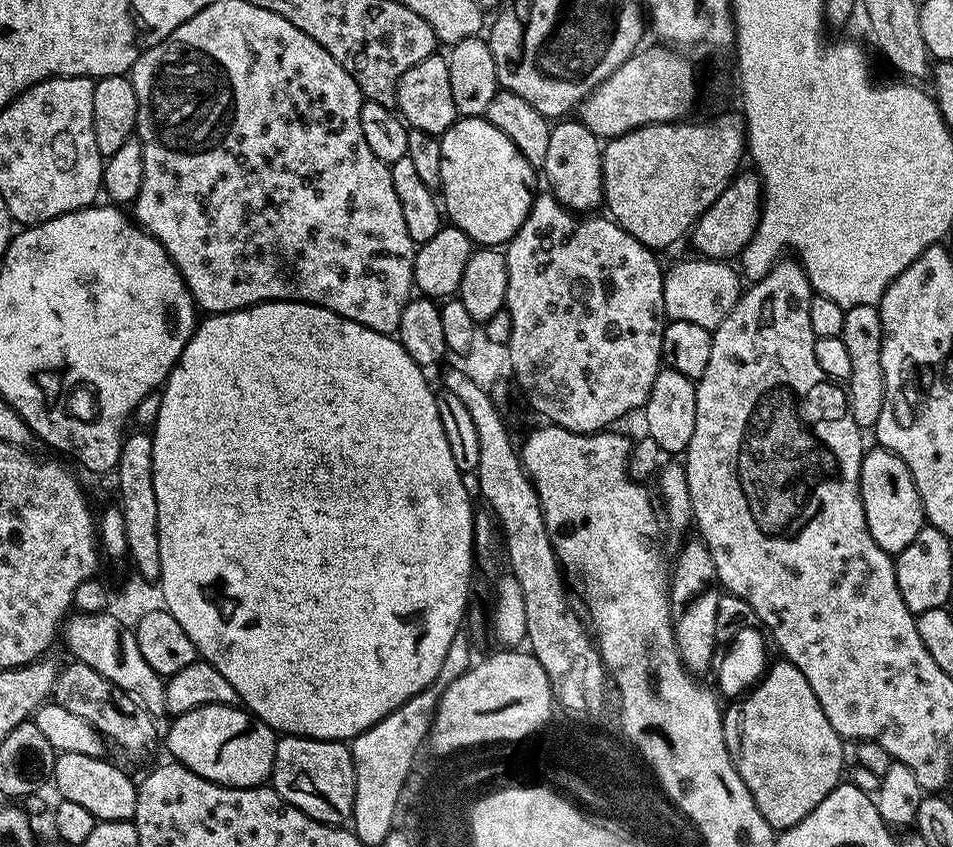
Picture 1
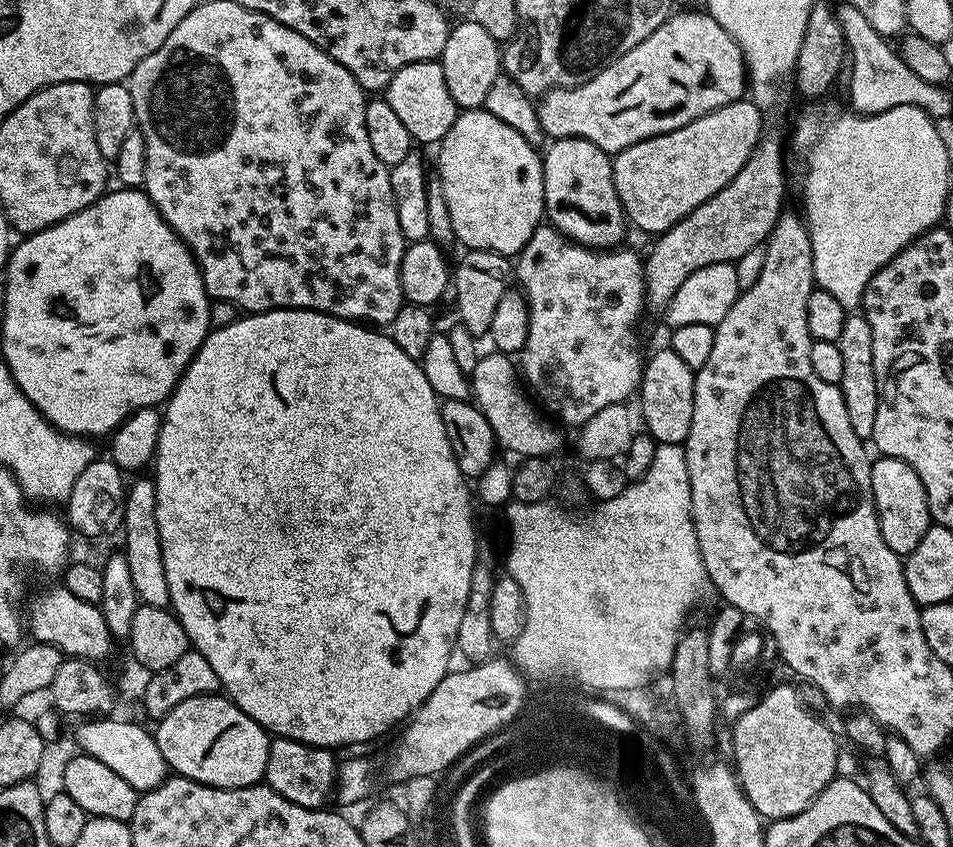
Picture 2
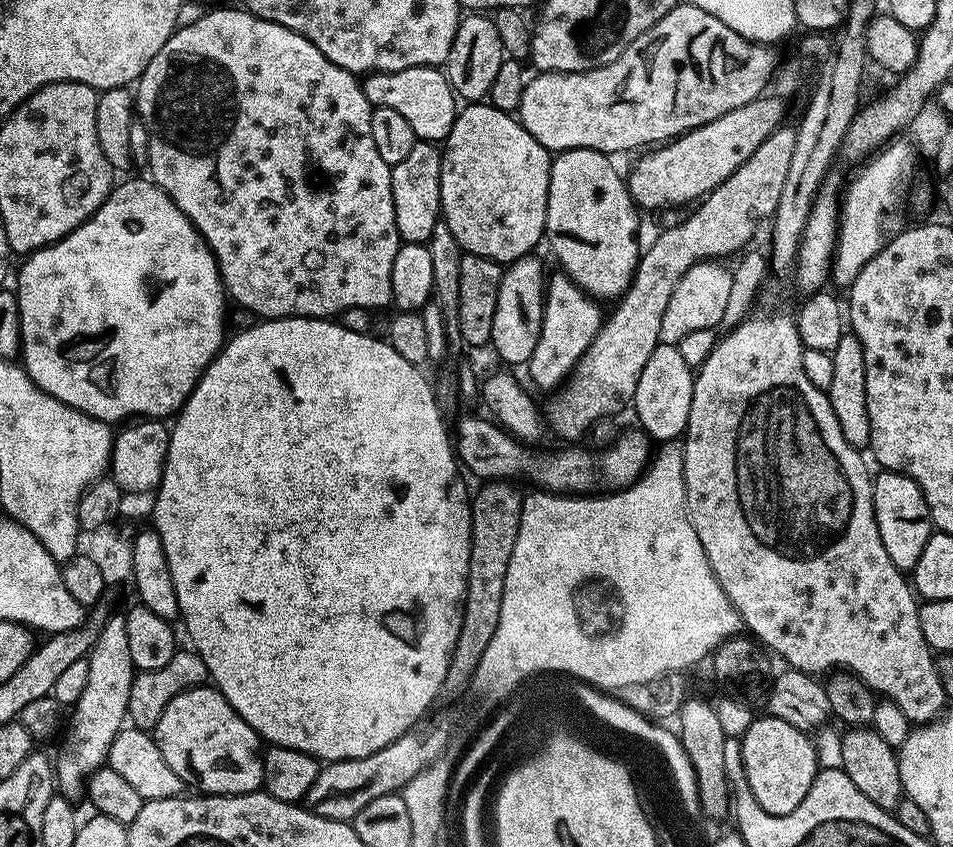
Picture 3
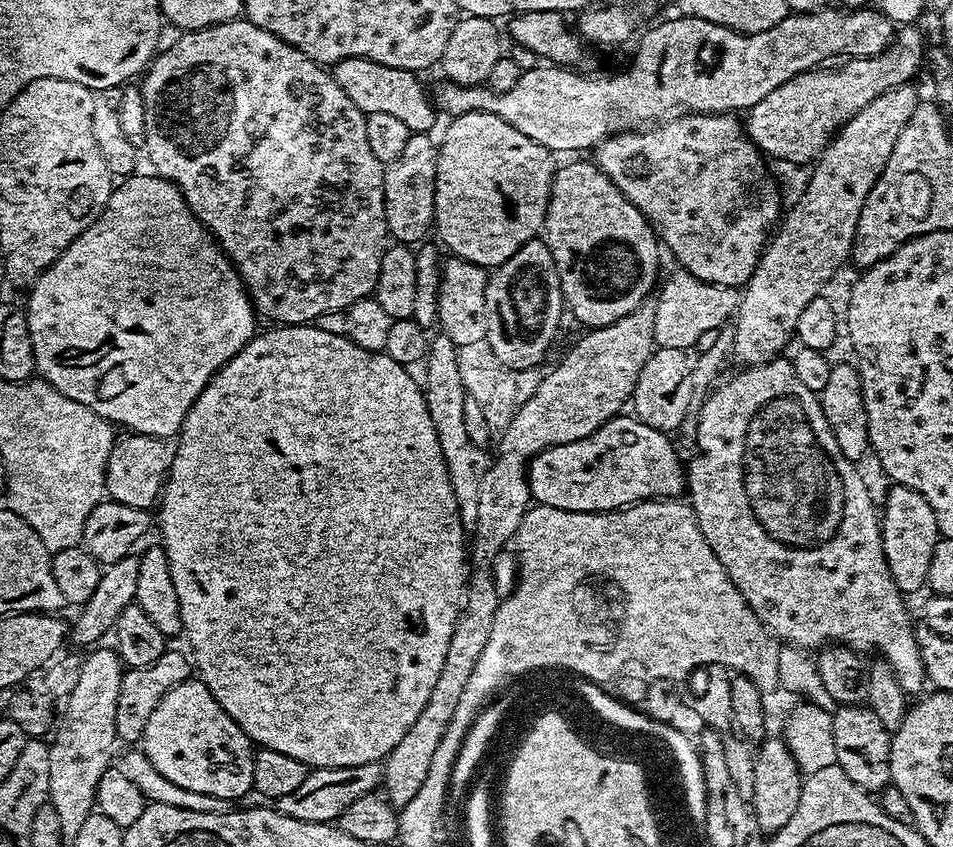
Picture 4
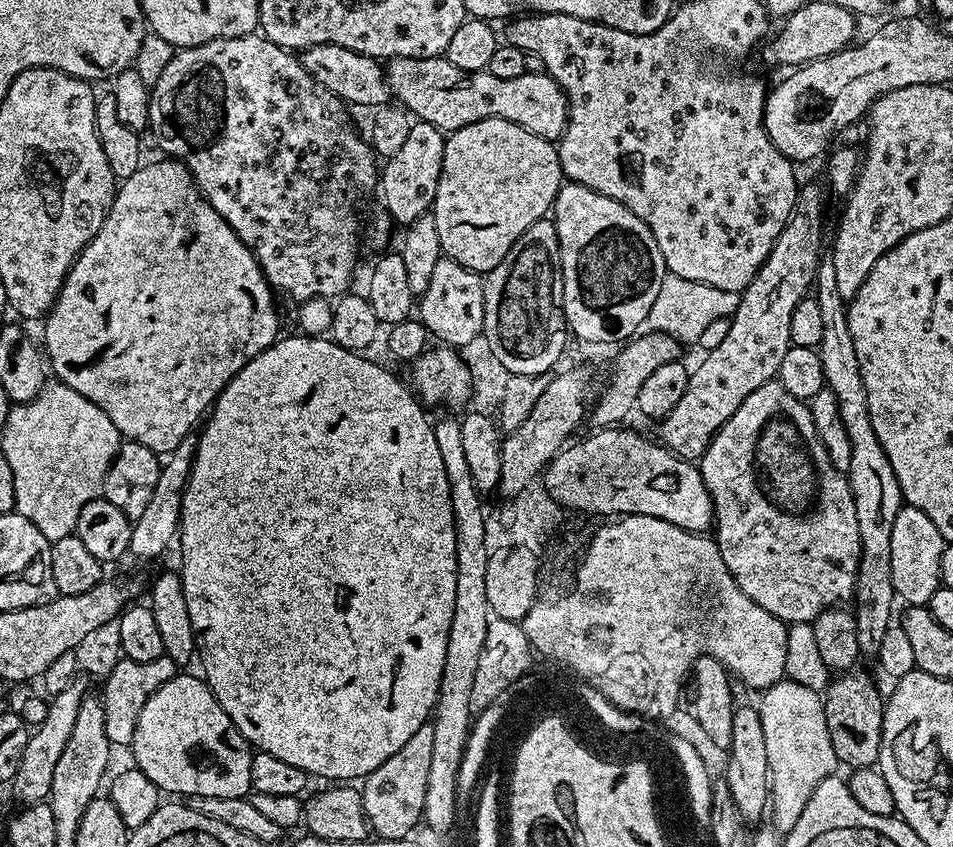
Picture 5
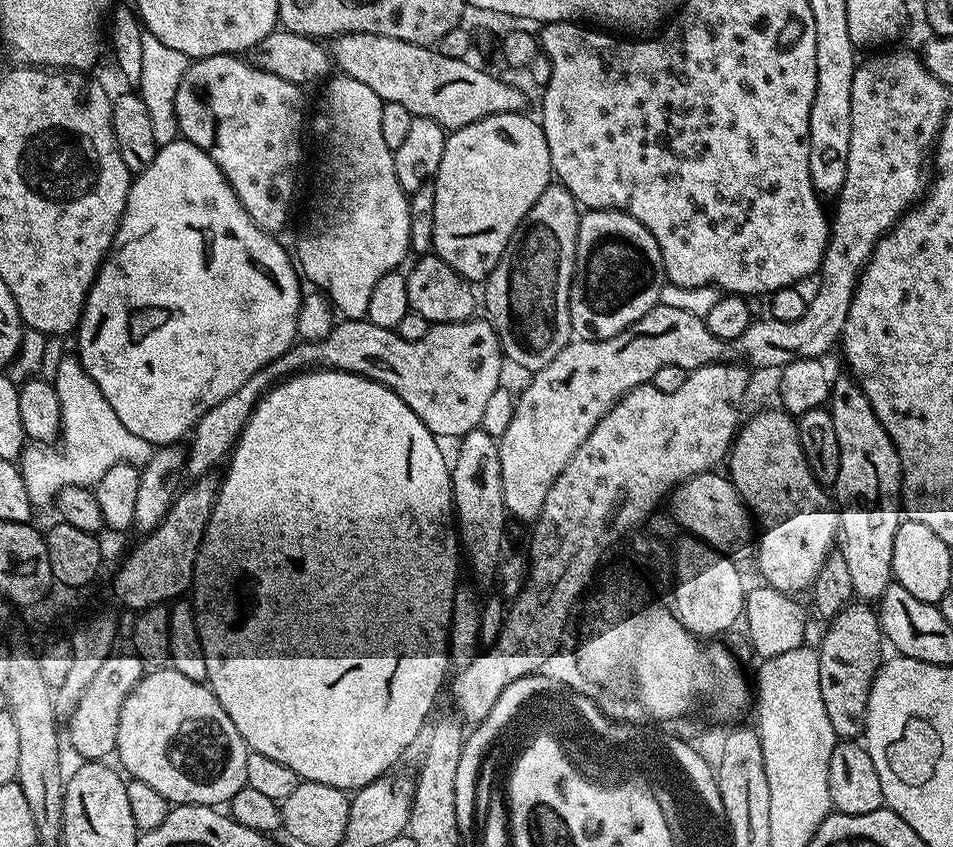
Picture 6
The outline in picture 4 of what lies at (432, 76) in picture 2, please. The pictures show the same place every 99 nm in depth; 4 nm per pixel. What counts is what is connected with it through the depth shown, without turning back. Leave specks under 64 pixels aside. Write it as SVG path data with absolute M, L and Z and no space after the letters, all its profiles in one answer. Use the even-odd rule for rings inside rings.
M346 58L340 60L331 69L332 77L346 90L350 102L358 106L366 114L391 114L394 118L406 122L406 126L414 134L428 134L433 130L438 117L438 109L433 97L424 89L421 77L410 70L402 70L394 66L382 66L382 62L374 62L366 58Z

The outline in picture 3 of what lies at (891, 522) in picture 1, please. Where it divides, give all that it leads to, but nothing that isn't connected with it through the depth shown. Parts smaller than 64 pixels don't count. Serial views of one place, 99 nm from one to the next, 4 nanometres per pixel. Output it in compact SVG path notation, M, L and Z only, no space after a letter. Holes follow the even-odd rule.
M887 470L877 473L872 481L872 501L878 522L878 534L882 534L882 546L886 546L886 554L890 554L890 562L894 562L894 566L910 570L918 562L934 531L928 503L912 477Z

